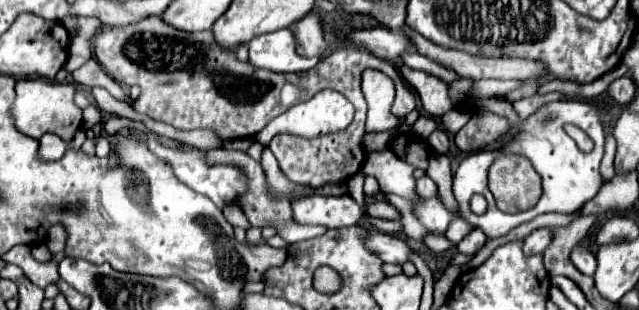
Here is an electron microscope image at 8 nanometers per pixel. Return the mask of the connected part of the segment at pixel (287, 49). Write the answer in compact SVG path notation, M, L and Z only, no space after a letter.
M281 29L253 39L249 43L249 61L253 67L263 67L275 73L287 73L287 71L309 71L317 65L319 59L297 55L293 31Z

